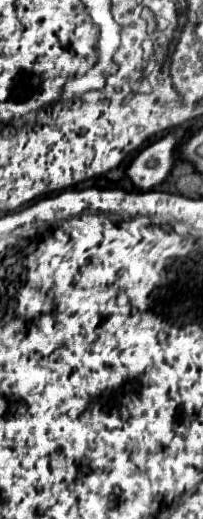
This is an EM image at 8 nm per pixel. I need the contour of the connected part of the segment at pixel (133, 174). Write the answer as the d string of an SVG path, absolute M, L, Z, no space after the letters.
M173 134L145 146L127 166L125 176L137 190L151 190L159 186L173 168L173 150L177 150L179 140Z

